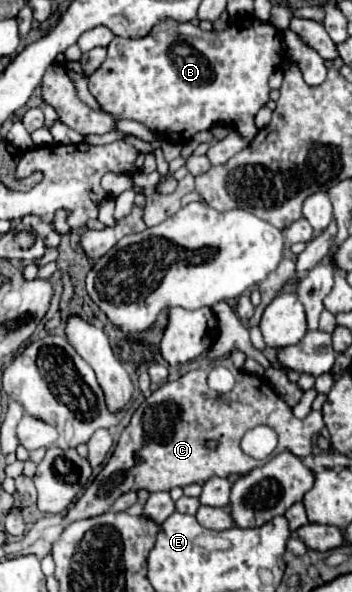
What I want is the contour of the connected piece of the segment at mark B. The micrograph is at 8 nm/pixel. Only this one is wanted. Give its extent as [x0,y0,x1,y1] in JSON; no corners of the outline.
[88,17,284,143]

